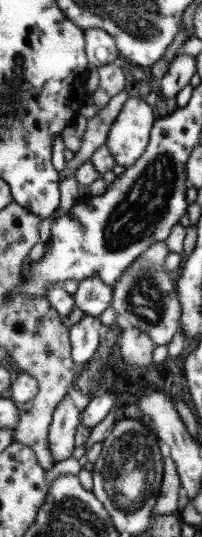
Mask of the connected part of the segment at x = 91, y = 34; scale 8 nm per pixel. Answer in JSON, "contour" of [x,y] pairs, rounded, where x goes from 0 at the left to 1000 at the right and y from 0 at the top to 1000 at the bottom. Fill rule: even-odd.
{"contour":[[[450,52],[421,58],[426,99],[450,123],[480,127],[569,117],[569,110],[599,104],[574,74],[540,60]]]}

